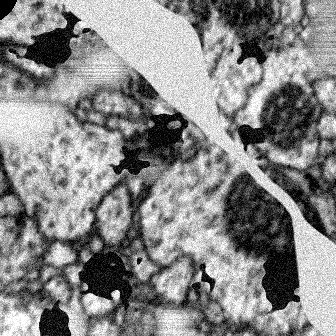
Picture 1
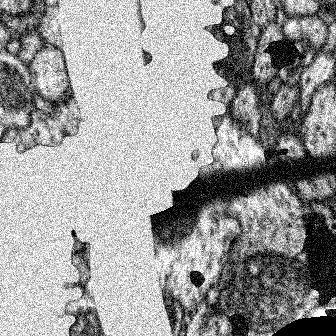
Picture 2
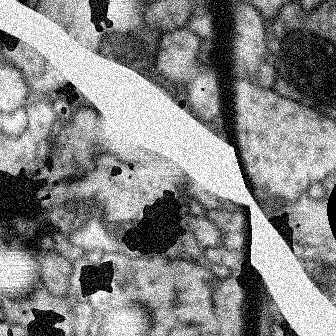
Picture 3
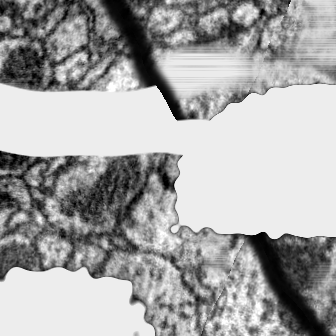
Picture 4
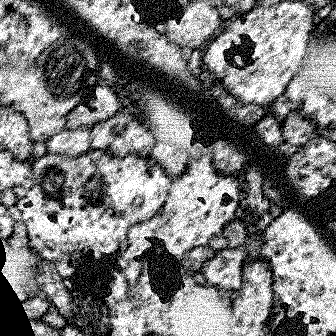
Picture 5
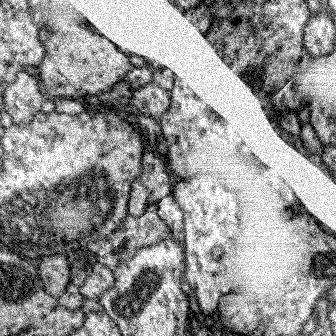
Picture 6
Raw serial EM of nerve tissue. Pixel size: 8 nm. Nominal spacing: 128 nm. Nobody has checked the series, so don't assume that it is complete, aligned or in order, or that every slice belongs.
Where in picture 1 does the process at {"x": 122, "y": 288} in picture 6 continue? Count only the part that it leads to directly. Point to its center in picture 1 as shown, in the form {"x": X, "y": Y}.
{"x": 281, "y": 112}

